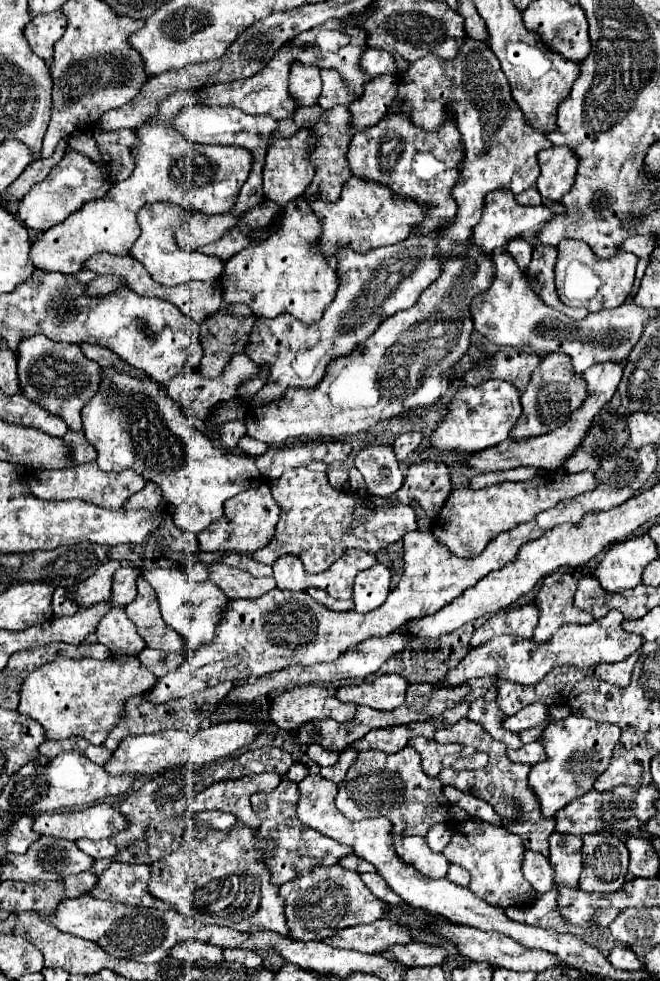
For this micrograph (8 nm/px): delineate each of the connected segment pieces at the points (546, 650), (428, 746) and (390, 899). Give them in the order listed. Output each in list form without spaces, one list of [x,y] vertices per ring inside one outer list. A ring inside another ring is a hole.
[[[610,611],[602,619],[596,619],[590,625],[562,625],[552,639],[546,643],[538,643],[534,639],[522,639],[522,637],[512,637],[512,635],[500,635],[490,639],[488,643],[482,643],[474,647],[454,669],[448,671],[448,675],[440,681],[442,685],[462,685],[468,679],[476,677],[486,677],[486,675],[498,675],[500,681],[514,681],[522,685],[534,685],[538,683],[550,669],[560,667],[560,665],[576,665],[576,667],[592,667],[598,663],[618,663],[630,657],[632,653],[640,651],[644,645],[644,639],[622,631],[622,621],[624,615],[620,611]]]
[[[414,737],[408,741],[410,747],[414,747],[420,755],[422,755],[422,769],[426,775],[436,777],[442,769],[442,751],[444,745],[440,745],[434,739],[422,739],[422,737]]]
[[[362,873],[360,877],[362,877],[362,881],[366,883],[366,887],[368,887],[378,899],[382,899],[382,901],[386,901],[386,903],[390,903],[390,905],[398,905],[398,903],[402,901],[394,891],[390,891],[388,883],[386,883],[378,873]]]

